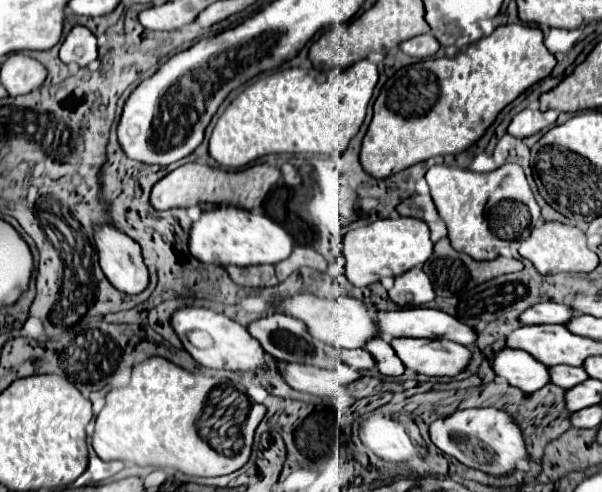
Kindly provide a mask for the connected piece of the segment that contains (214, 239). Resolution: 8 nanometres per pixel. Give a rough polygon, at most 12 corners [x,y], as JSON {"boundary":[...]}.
{"boundary":[[234,206],[202,212],[190,254],[206,264],[278,264],[292,236]]}

